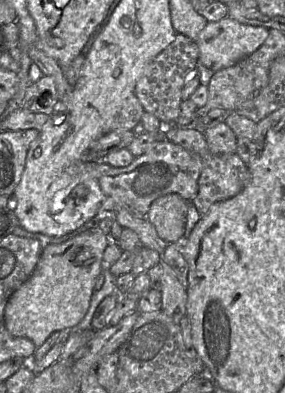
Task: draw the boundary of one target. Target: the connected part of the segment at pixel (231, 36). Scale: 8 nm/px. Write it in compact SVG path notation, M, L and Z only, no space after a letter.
M229 16L208 22L196 42L199 60L213 72L233 66L255 52L268 34L267 28L242 24Z

